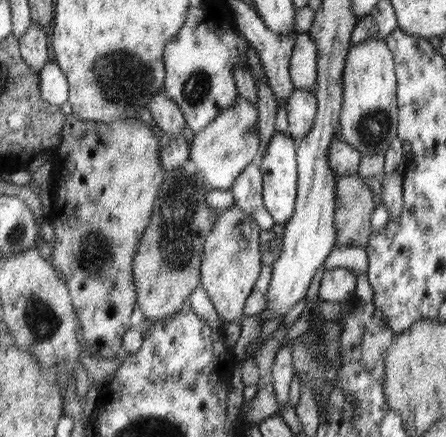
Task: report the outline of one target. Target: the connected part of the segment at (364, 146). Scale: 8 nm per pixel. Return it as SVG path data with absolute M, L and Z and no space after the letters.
M370 38L355 44L347 55L343 81L343 106L340 114L342 138L352 144L363 156L377 156L389 150L392 140L398 137L398 76L394 52L388 47L386 39Z

